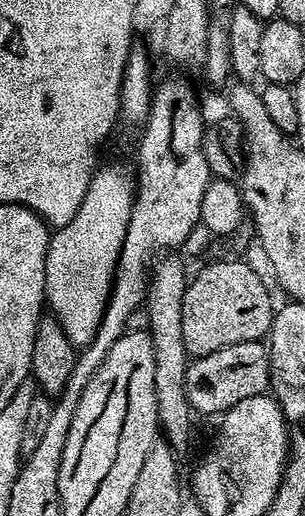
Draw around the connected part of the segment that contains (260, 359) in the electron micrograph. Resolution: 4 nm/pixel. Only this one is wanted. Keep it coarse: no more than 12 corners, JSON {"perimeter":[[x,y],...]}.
{"perimeter":[[234,343],[195,358],[186,395],[197,414],[223,415],[267,394],[267,344]]}

